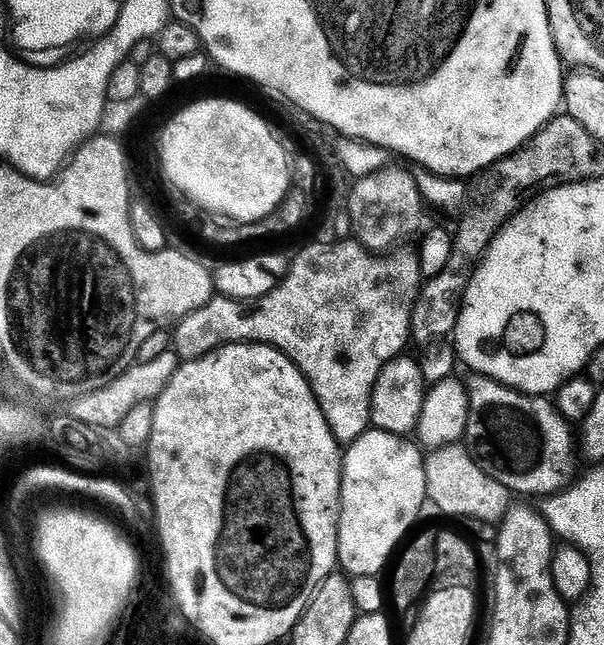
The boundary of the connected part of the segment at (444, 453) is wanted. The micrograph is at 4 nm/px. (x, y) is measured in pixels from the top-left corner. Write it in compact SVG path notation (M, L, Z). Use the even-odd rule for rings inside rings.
M464 446L437 448L427 453L424 469L428 483L428 500L448 516L469 516L472 520L504 519L510 507L510 493L480 467L475 456Z

